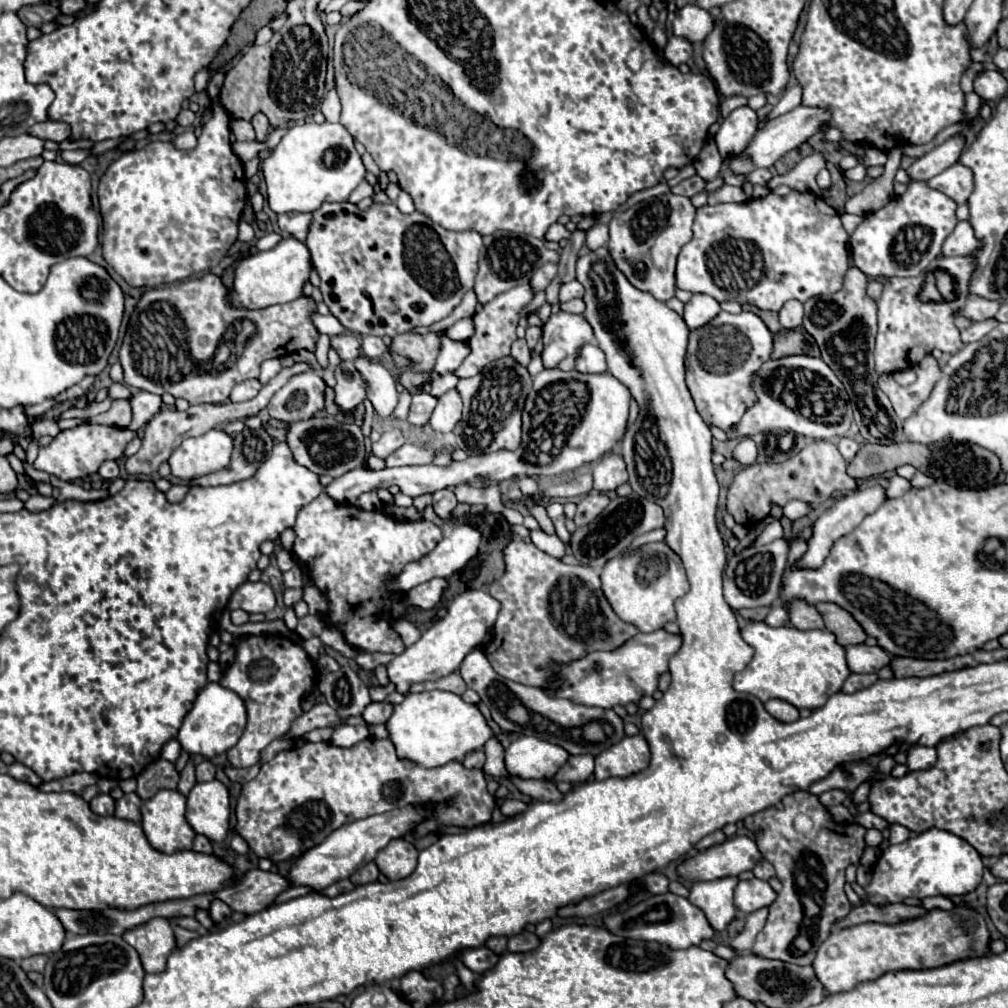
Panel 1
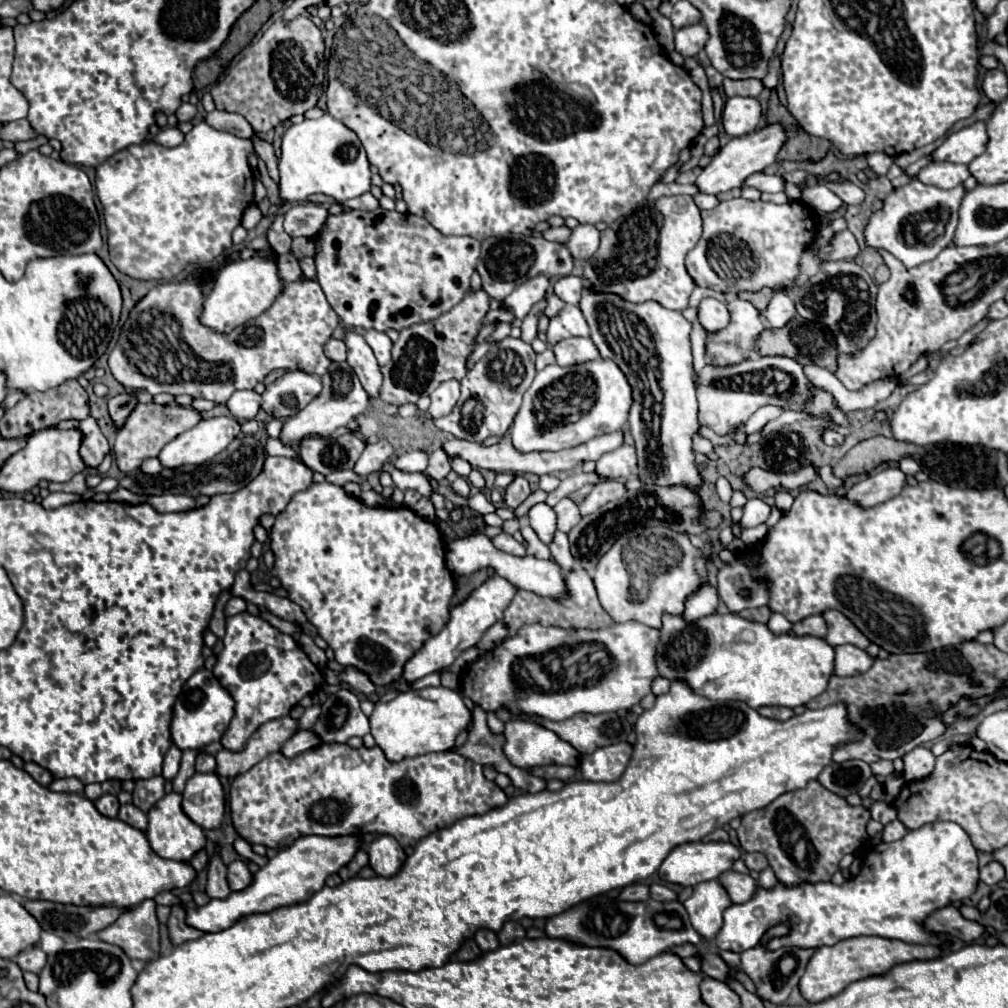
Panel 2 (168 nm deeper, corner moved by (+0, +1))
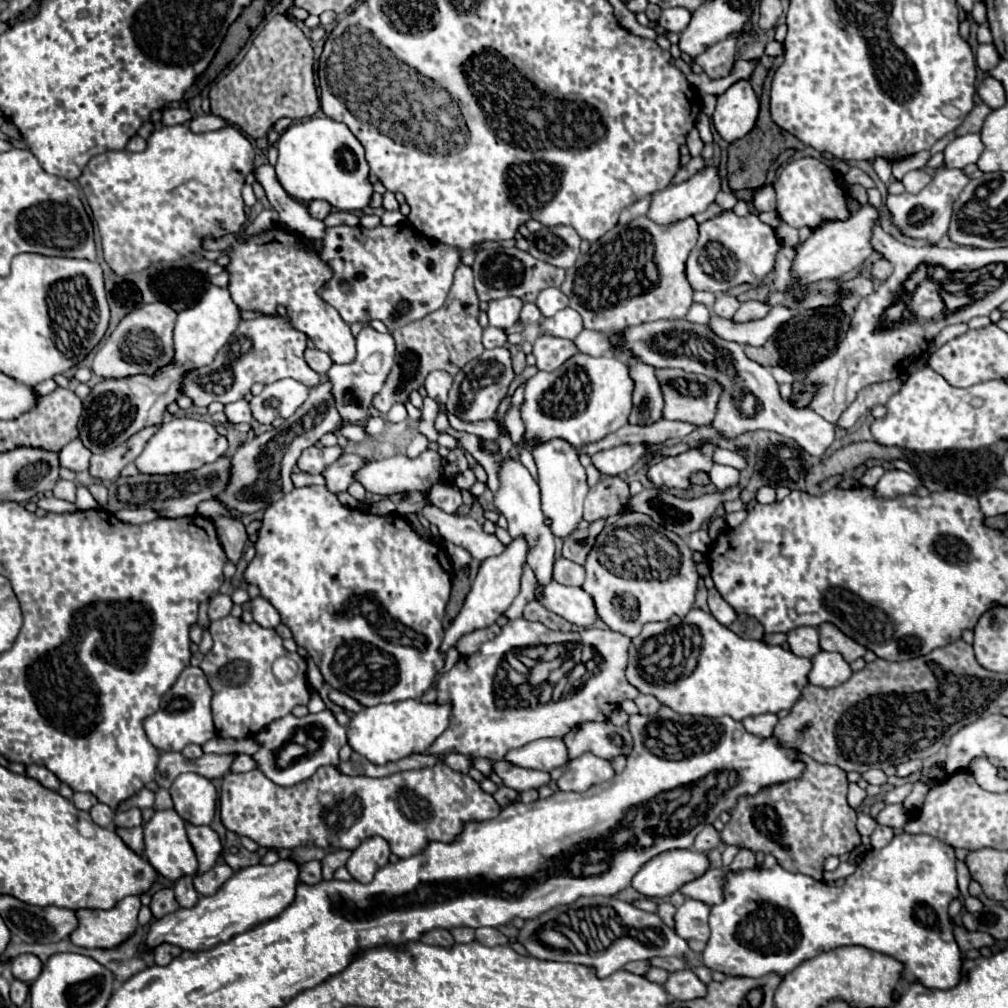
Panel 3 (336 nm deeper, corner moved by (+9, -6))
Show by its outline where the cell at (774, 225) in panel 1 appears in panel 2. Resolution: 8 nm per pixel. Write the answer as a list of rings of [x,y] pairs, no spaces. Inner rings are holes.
[[[744,198],[720,202],[714,210],[702,210],[704,234],[688,252],[686,268],[698,286],[718,292],[738,294],[764,286],[772,290],[792,286],[798,260],[816,234],[814,216],[814,210],[804,202],[786,202],[782,206]]]

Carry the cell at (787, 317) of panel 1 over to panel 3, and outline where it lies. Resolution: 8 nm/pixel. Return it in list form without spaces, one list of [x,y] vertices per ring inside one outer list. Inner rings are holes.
[[[747,301],[747,303],[741,303],[739,311],[735,313],[733,321],[741,323],[741,321],[755,321],[755,319],[763,319],[773,307],[765,301]]]

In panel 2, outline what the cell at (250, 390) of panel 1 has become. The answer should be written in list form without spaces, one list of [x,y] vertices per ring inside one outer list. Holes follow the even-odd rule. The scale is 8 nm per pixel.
[[[238,390],[230,396],[226,406],[228,406],[228,410],[232,412],[234,418],[254,420],[254,416],[260,410],[260,402],[262,402],[262,396],[256,394],[254,390]]]

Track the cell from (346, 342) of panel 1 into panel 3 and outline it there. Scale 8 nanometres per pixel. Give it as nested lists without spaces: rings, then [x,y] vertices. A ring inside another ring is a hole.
[[[307,349],[305,351],[305,361],[309,363],[309,367],[313,371],[317,371],[319,375],[325,375],[325,371],[329,371],[329,367],[333,365],[331,357],[319,349]]]

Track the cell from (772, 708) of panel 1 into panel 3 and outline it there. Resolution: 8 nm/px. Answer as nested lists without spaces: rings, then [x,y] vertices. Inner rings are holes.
[[[765,713],[765,715],[757,715],[757,717],[747,717],[743,719],[743,725],[749,733],[759,735],[759,737],[769,737],[773,735],[773,729],[777,725],[777,715],[773,713]]]

